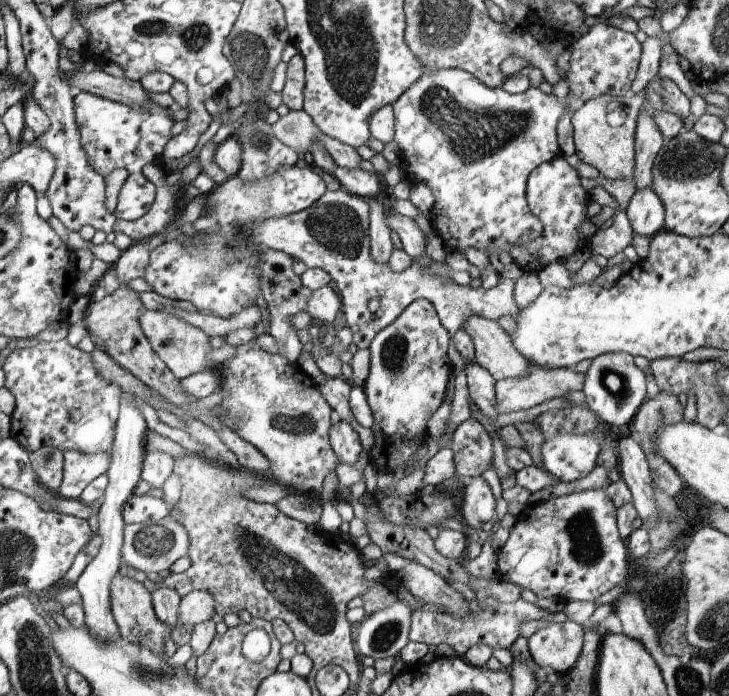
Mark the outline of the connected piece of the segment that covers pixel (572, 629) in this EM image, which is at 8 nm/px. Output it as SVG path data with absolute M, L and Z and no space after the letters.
M576 622L552 623L536 630L528 640L533 660L562 675L576 666L584 650L585 631Z

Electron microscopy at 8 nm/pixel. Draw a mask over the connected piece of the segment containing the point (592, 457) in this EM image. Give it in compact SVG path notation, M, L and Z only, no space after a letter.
M558 433L540 448L544 469L560 483L576 482L590 474L600 452L600 438L594 434Z

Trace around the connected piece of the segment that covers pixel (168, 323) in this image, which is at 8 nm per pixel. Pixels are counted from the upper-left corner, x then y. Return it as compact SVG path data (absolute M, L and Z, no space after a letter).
M146 309L146 312L140 316L140 326L142 326L142 332L146 335L146 338L150 341L153 351L162 359L162 362L174 373L176 378L182 380L192 374L205 371L210 362L208 353L213 348L210 346L209 336L200 328L176 318L176 316L170 316L170 314L164 314L164 312L151 311Z

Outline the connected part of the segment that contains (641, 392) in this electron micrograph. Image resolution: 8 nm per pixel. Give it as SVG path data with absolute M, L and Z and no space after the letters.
M608 352L598 355L585 372L585 387L583 388L585 402L589 409L596 413L603 425L630 425L638 409L646 401L646 376L634 362L634 356L628 352Z

